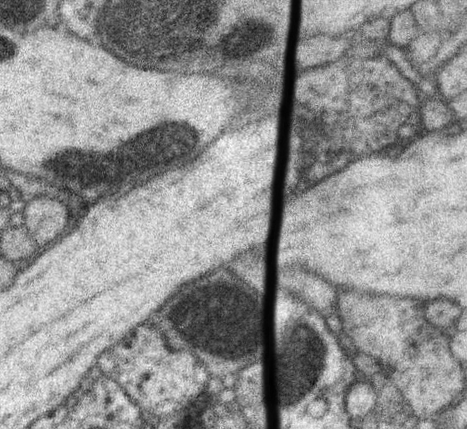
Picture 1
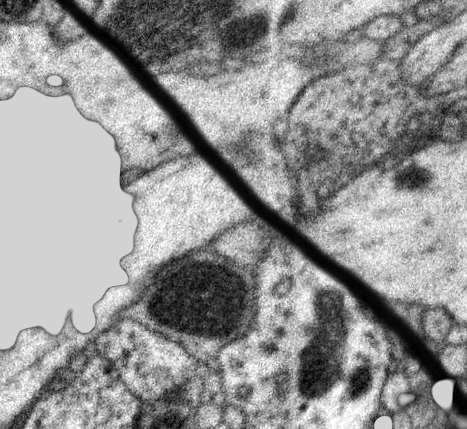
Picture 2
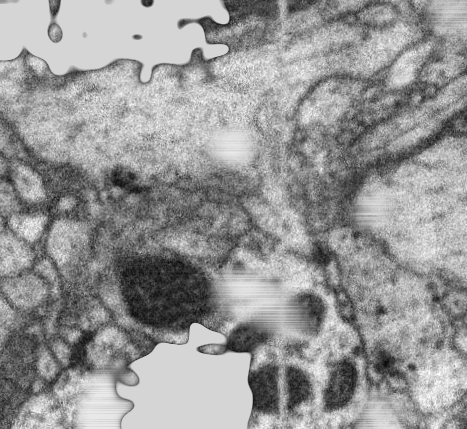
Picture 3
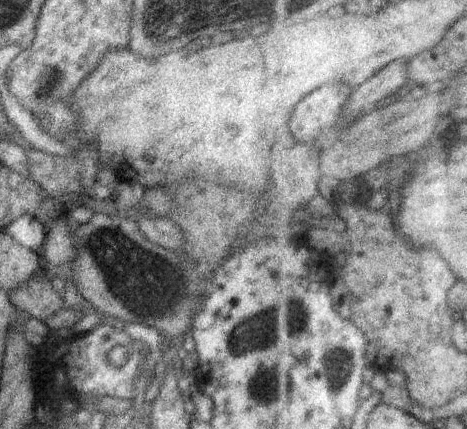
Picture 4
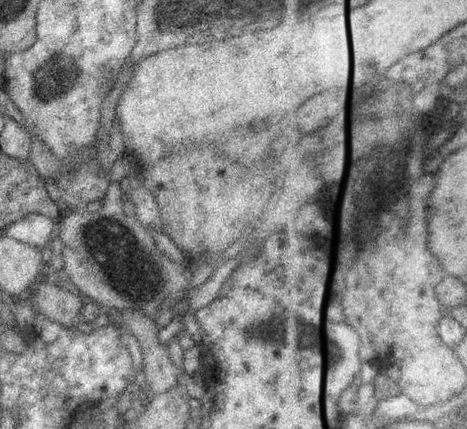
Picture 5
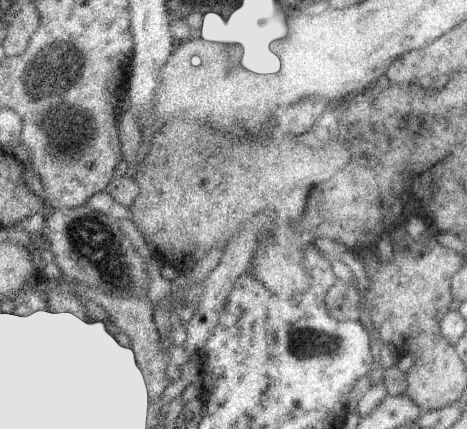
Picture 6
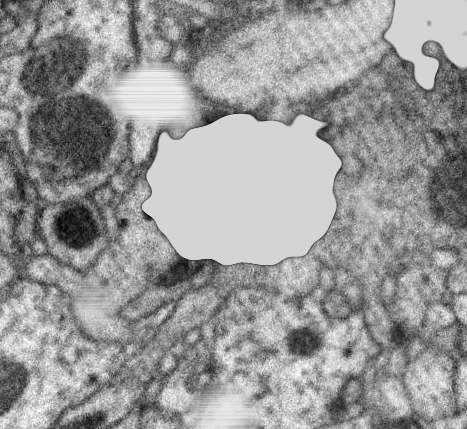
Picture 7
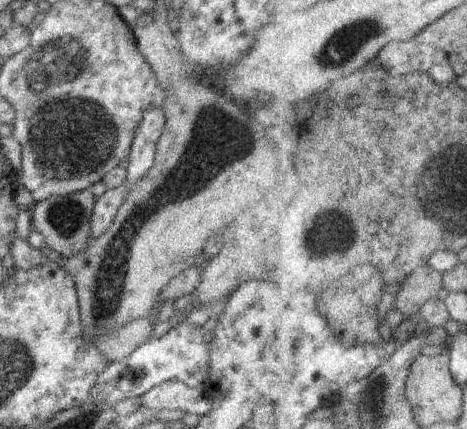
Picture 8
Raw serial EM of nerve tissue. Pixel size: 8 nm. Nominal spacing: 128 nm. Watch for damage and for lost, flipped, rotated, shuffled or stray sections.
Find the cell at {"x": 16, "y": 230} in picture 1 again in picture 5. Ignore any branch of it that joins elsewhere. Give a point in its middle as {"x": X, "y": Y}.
{"x": 12, "y": 268}

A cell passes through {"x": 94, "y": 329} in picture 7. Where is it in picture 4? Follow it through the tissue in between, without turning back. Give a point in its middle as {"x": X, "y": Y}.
{"x": 37, "y": 297}

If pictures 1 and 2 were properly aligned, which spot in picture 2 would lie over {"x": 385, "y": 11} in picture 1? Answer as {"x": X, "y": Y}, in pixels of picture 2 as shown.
{"x": 399, "y": 16}

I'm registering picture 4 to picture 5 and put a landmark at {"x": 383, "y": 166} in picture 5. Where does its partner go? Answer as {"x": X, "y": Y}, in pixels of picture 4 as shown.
{"x": 396, "y": 165}

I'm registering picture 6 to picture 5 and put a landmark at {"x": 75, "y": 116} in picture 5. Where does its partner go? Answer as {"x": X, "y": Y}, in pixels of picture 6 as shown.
{"x": 68, "y": 116}

